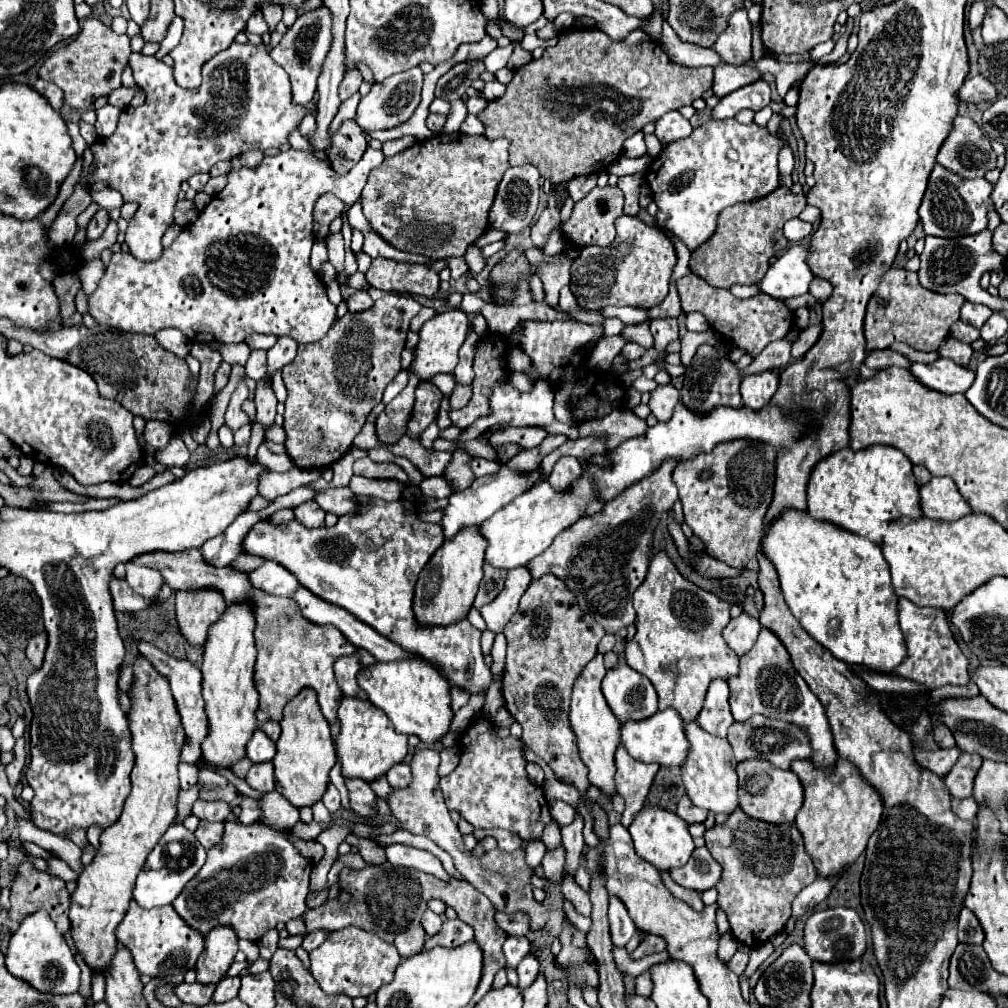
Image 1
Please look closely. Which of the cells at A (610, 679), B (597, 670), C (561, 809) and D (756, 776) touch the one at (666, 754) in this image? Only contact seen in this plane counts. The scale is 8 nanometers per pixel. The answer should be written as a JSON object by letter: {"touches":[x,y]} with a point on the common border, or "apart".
{"A":{"touches":[640,719]},"B":{"touches":[619,734]},"C":"apart","D":"apart"}

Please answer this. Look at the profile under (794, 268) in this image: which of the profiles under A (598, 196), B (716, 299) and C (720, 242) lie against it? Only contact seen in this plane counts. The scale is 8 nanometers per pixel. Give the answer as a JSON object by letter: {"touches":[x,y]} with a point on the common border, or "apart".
{"A":"apart","B":{"touches":[771,296]},"C":{"touches":[765,274]}}

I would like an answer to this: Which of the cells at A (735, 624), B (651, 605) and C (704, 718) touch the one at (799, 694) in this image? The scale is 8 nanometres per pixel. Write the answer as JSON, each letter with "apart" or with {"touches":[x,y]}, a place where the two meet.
{"A":{"touches":[753,644]},"B":{"touches":[738,670]},"C":{"touches":[728,700]}}

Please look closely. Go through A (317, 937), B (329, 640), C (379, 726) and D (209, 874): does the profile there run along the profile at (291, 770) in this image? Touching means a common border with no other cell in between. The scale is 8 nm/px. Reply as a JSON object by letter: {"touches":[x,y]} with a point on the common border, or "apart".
{"A":"apart","B":{"touches":[316,700]},"C":{"touches":[336,750]},"D":"apart"}

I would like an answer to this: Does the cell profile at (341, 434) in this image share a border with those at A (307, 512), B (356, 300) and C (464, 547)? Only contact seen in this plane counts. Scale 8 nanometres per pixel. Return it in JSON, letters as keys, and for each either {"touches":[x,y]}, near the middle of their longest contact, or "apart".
{"A":"apart","B":{"touches":[363,310]},"C":"apart"}

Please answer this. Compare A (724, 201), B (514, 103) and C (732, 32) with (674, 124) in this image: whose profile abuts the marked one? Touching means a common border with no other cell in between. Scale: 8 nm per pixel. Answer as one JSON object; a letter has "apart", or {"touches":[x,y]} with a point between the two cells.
{"A":{"touches":[679,139]},"B":{"touches":[665,113]},"C":"apart"}

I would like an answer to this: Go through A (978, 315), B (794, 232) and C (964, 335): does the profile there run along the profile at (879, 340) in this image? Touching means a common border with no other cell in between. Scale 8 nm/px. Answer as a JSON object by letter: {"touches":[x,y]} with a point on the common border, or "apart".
{"A":{"touches":[960,309]},"B":"apart","C":{"touches":[951,326]}}

